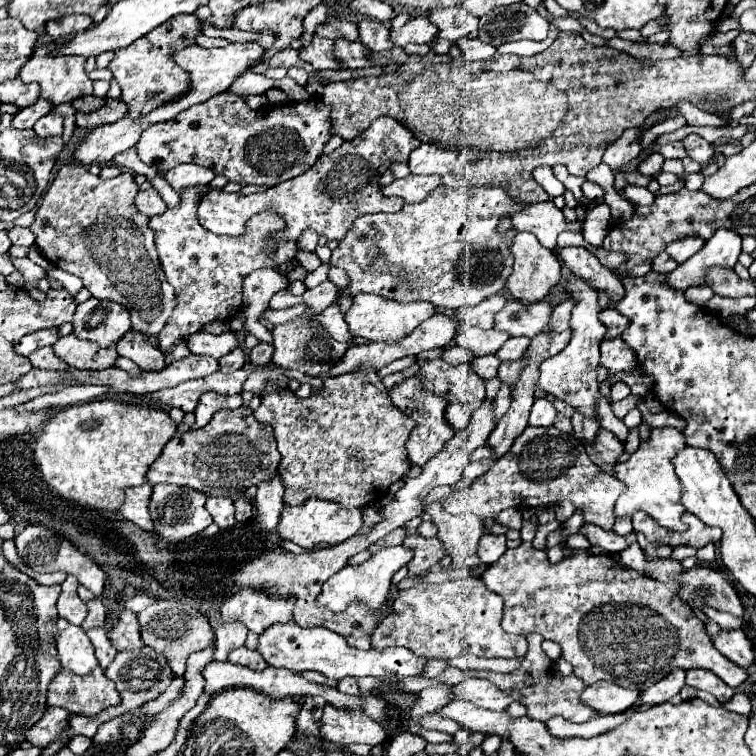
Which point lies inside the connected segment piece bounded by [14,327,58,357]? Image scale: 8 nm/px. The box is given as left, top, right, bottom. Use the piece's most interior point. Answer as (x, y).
(29, 344)

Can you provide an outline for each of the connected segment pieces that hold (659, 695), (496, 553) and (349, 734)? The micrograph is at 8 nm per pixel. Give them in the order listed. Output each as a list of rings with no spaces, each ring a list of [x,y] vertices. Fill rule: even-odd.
[[[676,669],[674,673],[670,673],[662,681],[658,681],[656,685],[652,685],[644,693],[640,693],[640,701],[646,703],[646,705],[666,703],[668,699],[672,699],[674,695],[678,695],[682,687],[684,687],[684,671]]]
[[[482,535],[478,543],[478,559],[484,565],[490,565],[498,561],[498,557],[508,549],[506,547],[506,535]]]
[[[326,705],[324,715],[320,719],[320,737],[330,739],[342,747],[352,743],[368,743],[374,747],[378,743],[384,743],[386,733],[380,723],[372,721],[360,711],[348,713]]]

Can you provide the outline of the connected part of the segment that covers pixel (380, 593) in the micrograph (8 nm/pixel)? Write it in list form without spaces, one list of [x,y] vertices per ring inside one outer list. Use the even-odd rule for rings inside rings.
[[[404,545],[396,547],[384,547],[378,553],[374,553],[368,561],[360,565],[346,565],[338,573],[334,573],[322,587],[322,593],[318,595],[318,605],[328,607],[334,613],[342,613],[354,599],[366,601],[372,609],[378,609],[384,597],[388,595],[388,589],[392,585],[392,575],[406,565],[412,559],[412,549],[404,549]]]

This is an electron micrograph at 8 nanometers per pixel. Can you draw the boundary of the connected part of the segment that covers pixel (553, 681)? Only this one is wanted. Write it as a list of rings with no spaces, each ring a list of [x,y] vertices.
[[[528,633],[528,653],[524,655],[524,661],[520,665],[520,669],[512,671],[512,673],[494,673],[494,671],[466,671],[468,677],[478,677],[478,679],[488,679],[492,681],[496,687],[510,691],[510,689],[518,689],[522,693],[522,705],[526,705],[528,709],[528,717],[536,719],[536,721],[548,721],[554,715],[562,715],[564,719],[572,721],[572,723],[584,723],[588,719],[592,719],[596,715],[594,709],[588,709],[588,705],[584,705],[584,701],[580,701],[580,693],[584,691],[584,681],[580,681],[574,675],[562,677],[556,667],[552,665],[552,669],[544,671],[542,675],[536,675],[534,671],[530,671],[530,653],[544,653],[540,643],[544,641],[544,637],[540,637],[540,633]]]

